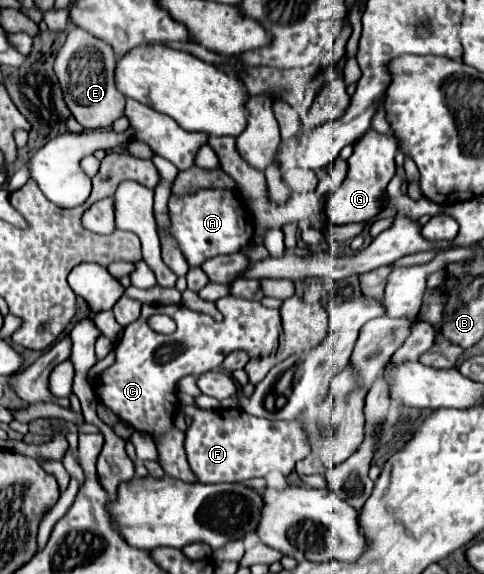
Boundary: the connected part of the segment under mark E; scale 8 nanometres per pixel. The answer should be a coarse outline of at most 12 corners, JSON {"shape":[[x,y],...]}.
{"shape":[[70,27],[54,69],[84,129],[124,115],[118,57]]}

